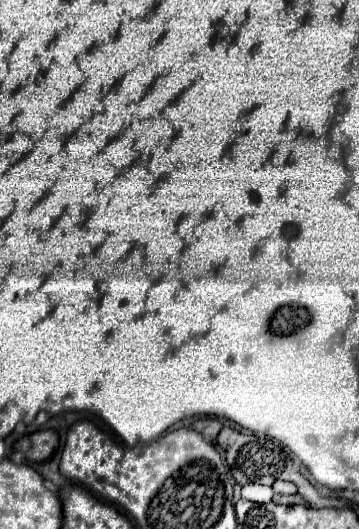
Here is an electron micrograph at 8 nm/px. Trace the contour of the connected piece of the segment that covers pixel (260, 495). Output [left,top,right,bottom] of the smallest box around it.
[242,485,272,503]

